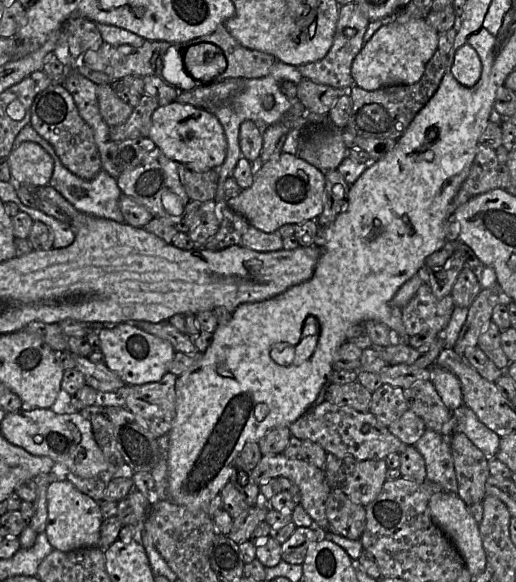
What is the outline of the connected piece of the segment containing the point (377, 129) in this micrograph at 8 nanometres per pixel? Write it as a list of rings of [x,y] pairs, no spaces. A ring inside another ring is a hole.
[[[439,50],[435,51],[434,55],[426,64],[423,76],[414,84],[387,86],[374,91],[366,91],[354,85],[349,91],[344,92],[349,93],[352,99],[352,112],[346,127],[343,128],[343,131],[347,131],[356,136],[367,139],[389,138],[397,140],[400,138],[405,133],[415,116],[429,102],[437,91],[444,76],[447,61],[448,54],[442,53]]]

